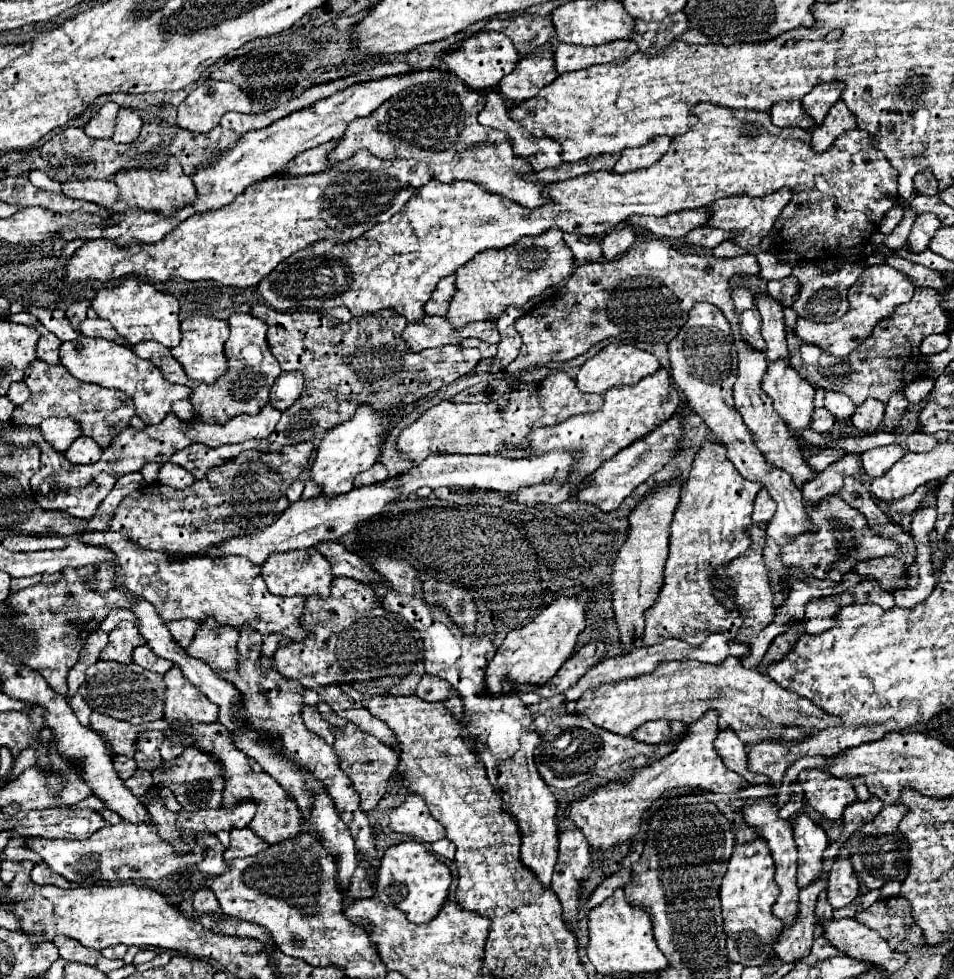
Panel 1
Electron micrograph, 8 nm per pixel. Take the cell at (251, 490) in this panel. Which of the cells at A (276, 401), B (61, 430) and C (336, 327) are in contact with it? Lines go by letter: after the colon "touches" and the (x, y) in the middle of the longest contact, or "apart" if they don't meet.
A: apart
B: apart
C: touches (254, 449)

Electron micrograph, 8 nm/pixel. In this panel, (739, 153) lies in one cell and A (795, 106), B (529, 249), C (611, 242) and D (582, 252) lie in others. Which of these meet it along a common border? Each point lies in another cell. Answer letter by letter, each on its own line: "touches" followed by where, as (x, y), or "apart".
A: touches (785, 127)
B: touches (509, 246)
C: touches (612, 230)
D: touches (581, 234)

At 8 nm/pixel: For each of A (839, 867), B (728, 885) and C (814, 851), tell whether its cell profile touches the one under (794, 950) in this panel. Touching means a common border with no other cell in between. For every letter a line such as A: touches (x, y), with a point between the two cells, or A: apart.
A: touches (830, 868)
B: touches (777, 937)
C: touches (822, 867)

